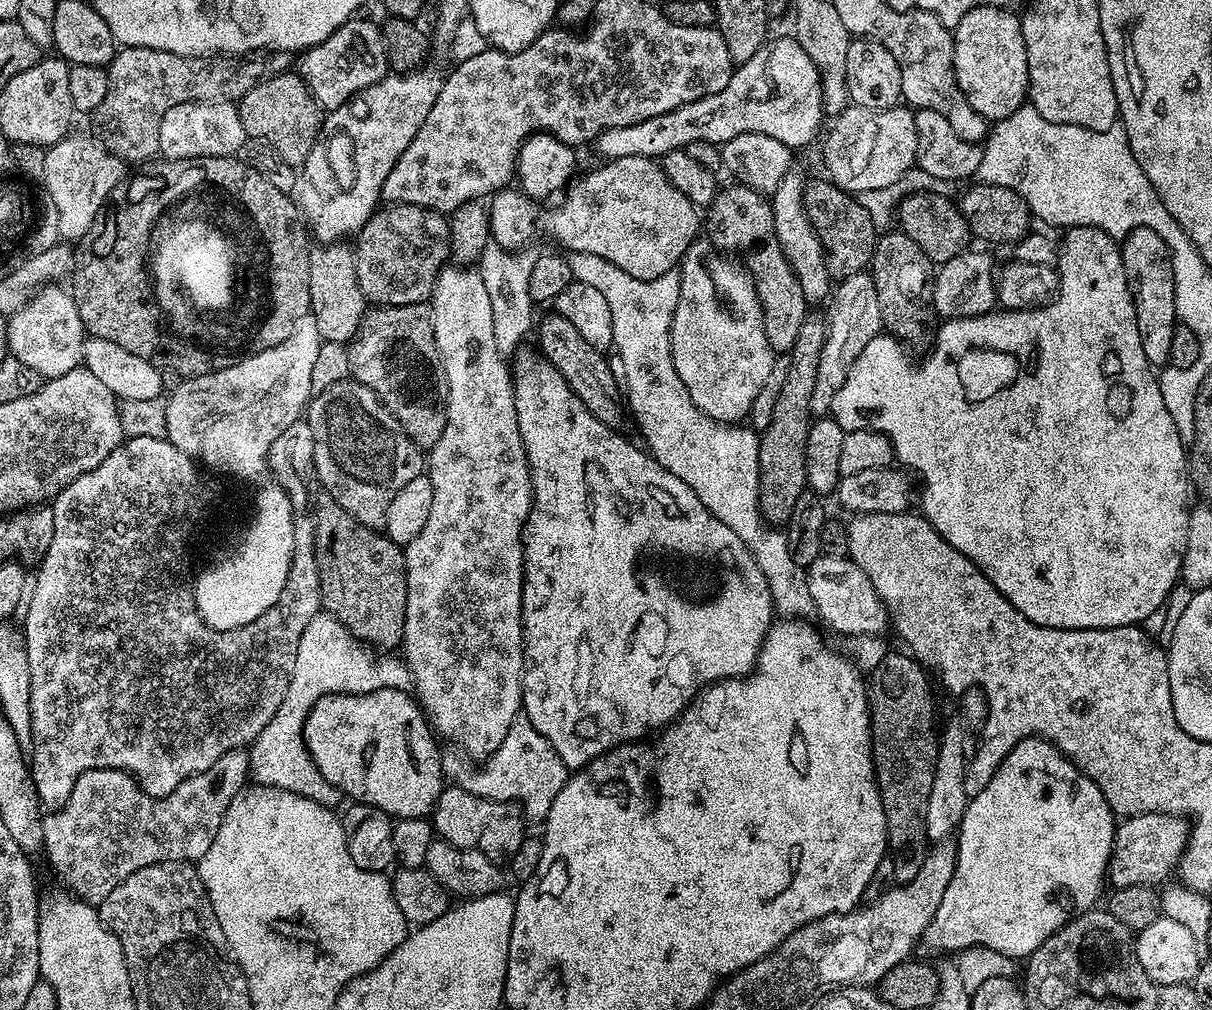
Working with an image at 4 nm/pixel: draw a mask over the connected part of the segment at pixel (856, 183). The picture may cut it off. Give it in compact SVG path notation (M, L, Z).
M849 106L835 117L832 129L823 137L824 140L824 168L827 179L837 184L843 192L859 194L866 190L882 190L902 174L906 174L911 168L916 167L916 150L918 148L918 132L916 130L916 118L913 109L908 106L887 108L879 112L869 108Z

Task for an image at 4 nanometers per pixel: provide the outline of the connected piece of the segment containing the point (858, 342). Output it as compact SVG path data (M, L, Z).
M867 271L850 274L845 280L839 281L831 293L828 306L828 312L826 311L828 337L822 346L820 373L816 379L818 404L819 407L821 404L824 410L831 409L832 395L842 386L848 369L858 358L858 354L862 354L862 350L866 350L866 342L870 342L870 338L879 336L882 332L878 294L874 290L872 277Z

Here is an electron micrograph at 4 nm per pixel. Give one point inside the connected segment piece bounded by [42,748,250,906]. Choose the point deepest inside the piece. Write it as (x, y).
(110, 828)

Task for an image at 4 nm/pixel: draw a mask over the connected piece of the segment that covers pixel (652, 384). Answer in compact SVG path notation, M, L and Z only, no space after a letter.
M596 250L587 252L574 252L567 257L568 265L572 271L573 281L585 284L586 286L594 286L594 290L602 293L602 298L606 298L606 306L610 306L610 318L612 319L612 344L614 352L620 355L620 364L624 367L624 376L622 372L622 384L628 387L626 390L626 404L632 407L632 412L636 415L636 424L640 427L640 432L644 435L643 443L646 445L647 451L659 462L666 470L670 470L670 474L674 474L674 478L682 478L682 482L686 482L686 486L690 486L690 490L694 490L694 494L698 494L698 498L702 502L702 506L706 506L709 512L714 514L714 518L718 518L722 522L726 522L726 526L730 526L730 530L734 530L734 534L738 534L738 538L744 543L745 548L752 551L752 557L756 559L756 565L762 570L762 574L768 583L768 589L772 595L772 602L777 613L783 614L788 618L812 618L816 616L816 607L814 600L810 598L810 590L808 589L808 581L805 573L794 562L794 558L788 552L788 537L783 531L780 532L776 528L767 528L765 521L760 514L760 436L757 435L751 427L745 426L722 426L717 420L711 420L706 414L702 414L702 410L698 410L698 406L694 406L692 399L688 397L686 386L682 386L682 378L678 378L678 370L674 370L674 362L672 361L672 347L670 346L670 330L672 329L672 319L674 318L674 306L678 306L678 290L680 289L679 271L661 272L653 275L651 278L641 278L639 275L627 272L626 270L618 270L618 266L614 266L614 262L606 262L606 258Z

